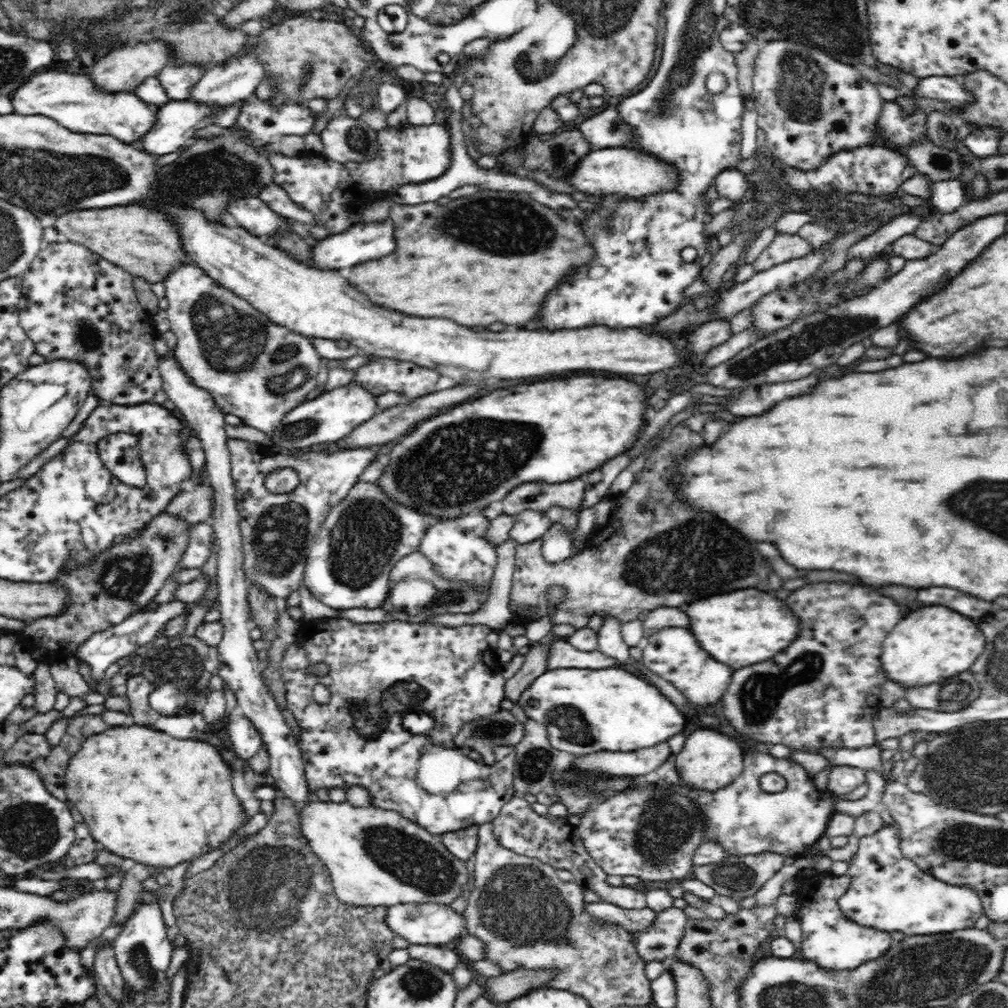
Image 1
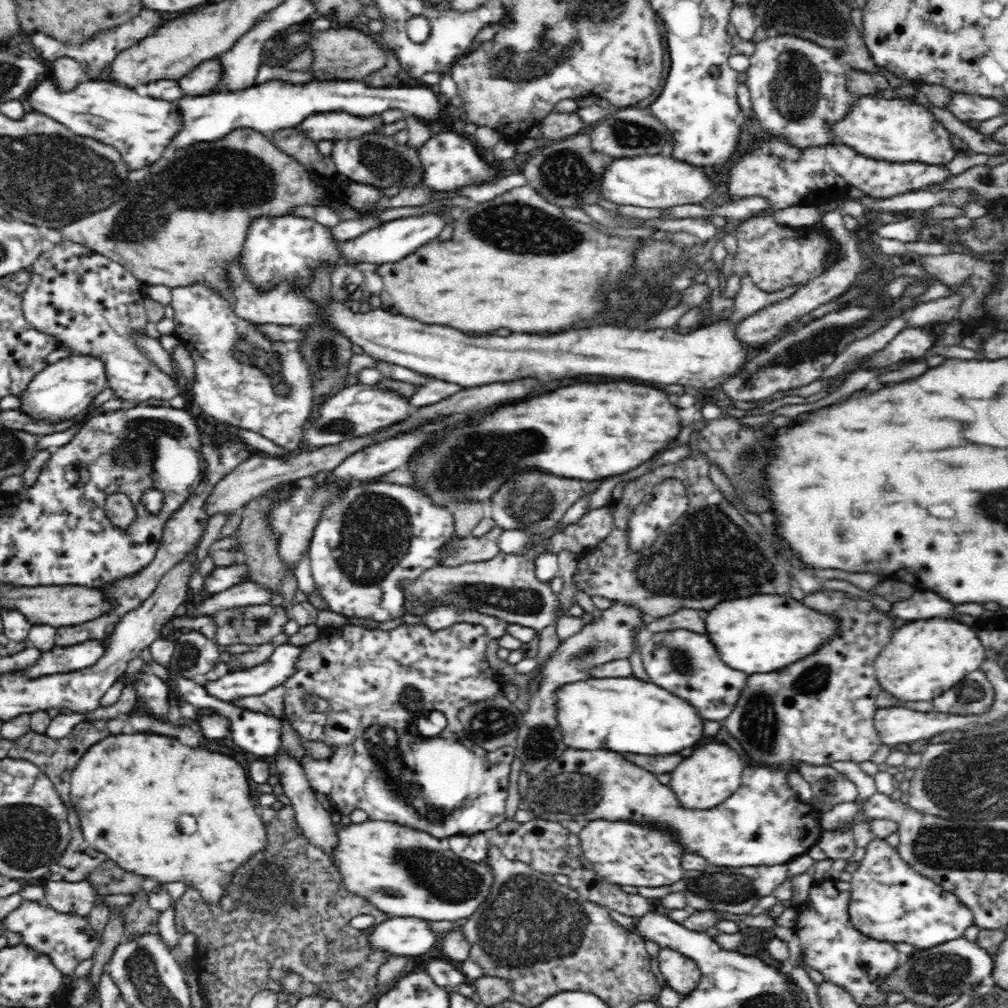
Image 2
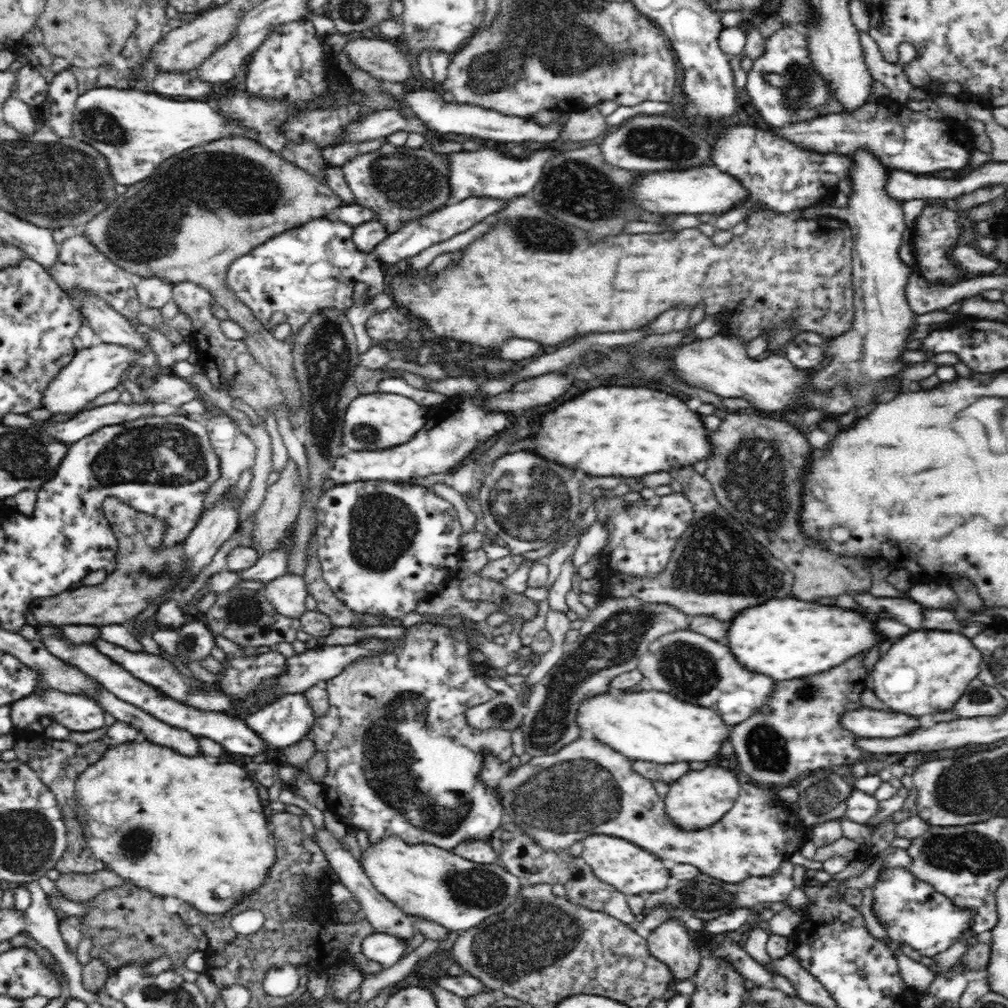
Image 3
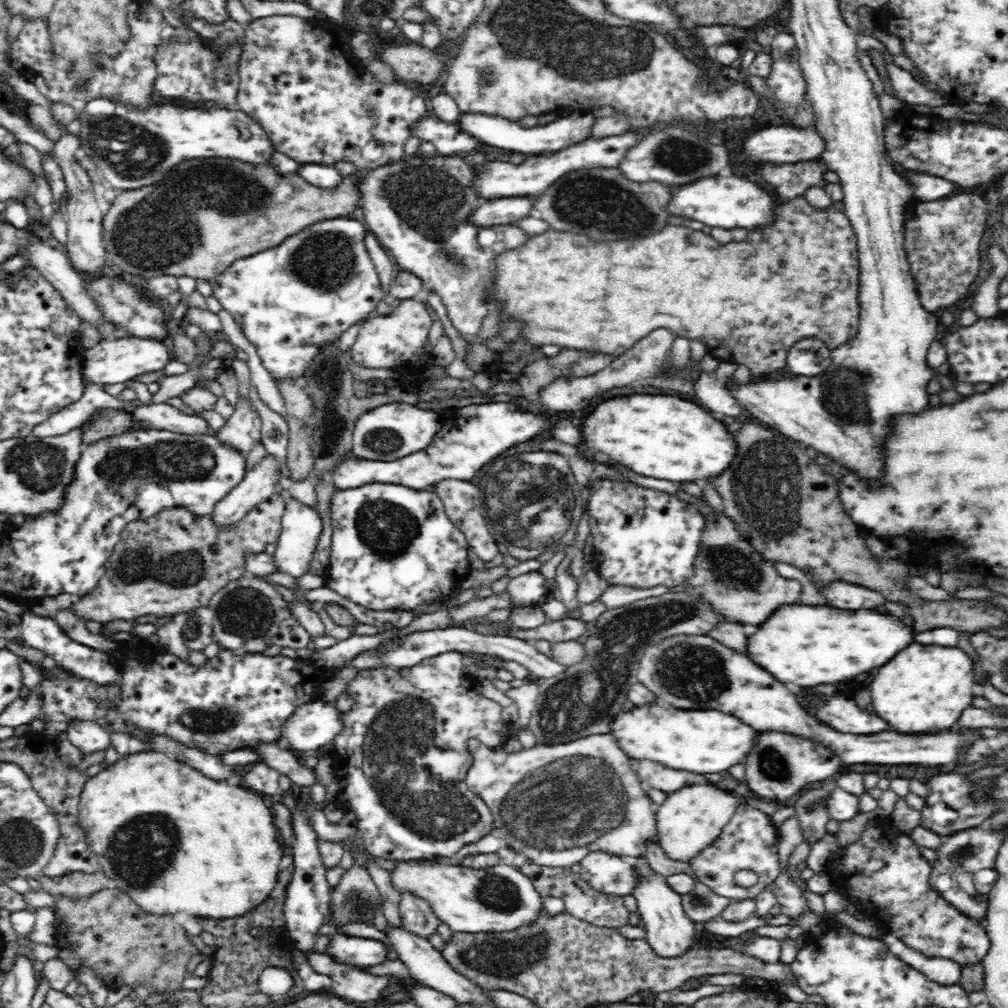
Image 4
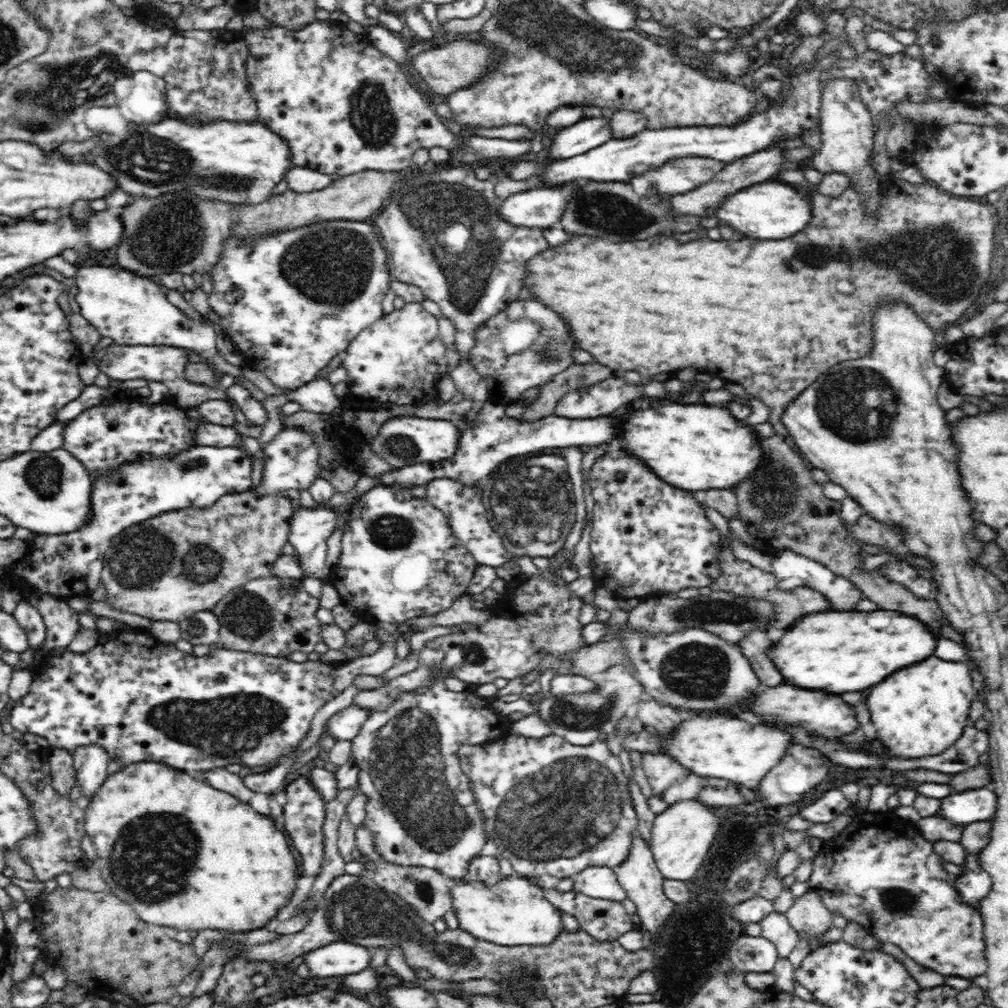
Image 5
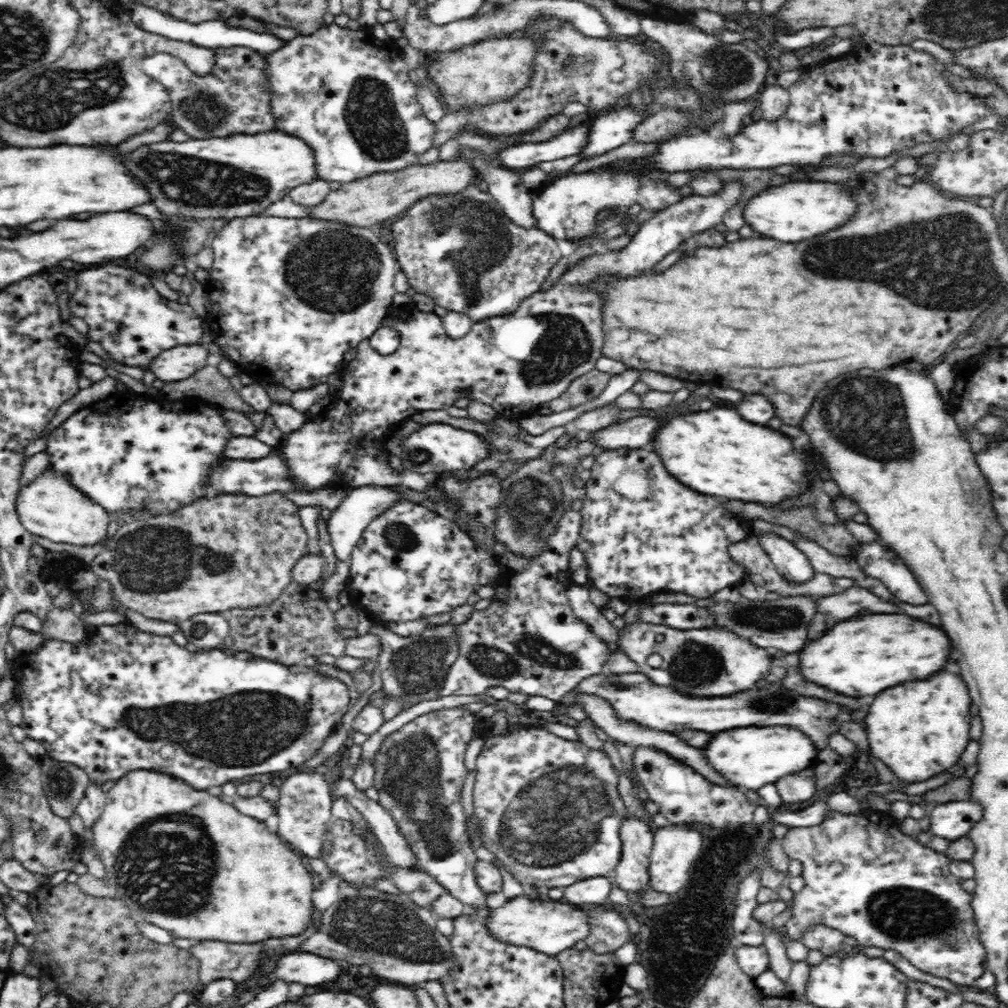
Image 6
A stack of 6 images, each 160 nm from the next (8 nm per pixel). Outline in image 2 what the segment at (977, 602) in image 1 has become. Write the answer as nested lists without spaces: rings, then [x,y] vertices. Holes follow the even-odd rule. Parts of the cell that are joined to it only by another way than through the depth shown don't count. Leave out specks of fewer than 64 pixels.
[[[916,589],[906,600],[892,602],[891,607],[896,618],[907,624],[918,620],[930,620],[930,617],[952,617],[955,612],[954,603],[934,591],[923,589]]]

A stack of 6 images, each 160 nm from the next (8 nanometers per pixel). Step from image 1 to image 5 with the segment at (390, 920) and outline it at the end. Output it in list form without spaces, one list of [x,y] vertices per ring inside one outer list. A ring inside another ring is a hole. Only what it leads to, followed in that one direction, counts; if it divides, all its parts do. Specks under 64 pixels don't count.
[[[334,941],[307,952],[302,955],[302,959],[310,971],[309,978],[330,978],[335,981],[336,978],[358,974],[368,969],[372,953],[372,950],[356,943]]]

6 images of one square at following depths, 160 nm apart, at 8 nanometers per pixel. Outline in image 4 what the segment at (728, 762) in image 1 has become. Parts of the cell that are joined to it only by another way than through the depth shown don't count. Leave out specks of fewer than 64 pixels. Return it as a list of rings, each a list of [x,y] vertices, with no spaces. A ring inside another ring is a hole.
[[[688,784],[668,794],[656,812],[658,841],[664,854],[676,862],[689,863],[692,857],[708,848],[708,845],[720,836],[724,825],[728,824],[736,809],[736,798],[730,792],[720,790],[716,786]]]

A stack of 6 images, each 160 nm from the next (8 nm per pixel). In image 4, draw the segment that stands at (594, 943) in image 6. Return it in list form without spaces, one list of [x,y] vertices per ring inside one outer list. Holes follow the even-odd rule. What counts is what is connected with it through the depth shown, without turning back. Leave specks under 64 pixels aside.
[[[526,859],[518,869],[528,876],[534,888],[542,897],[554,896],[554,898],[562,898],[565,904],[565,911],[580,920],[588,921],[588,923],[596,924],[600,927],[612,928],[620,928],[629,924],[628,915],[631,912],[624,907],[622,897],[604,894],[592,889],[588,883],[585,883],[580,878],[578,873],[571,874],[568,867],[560,870],[558,867],[536,865],[536,863]]]

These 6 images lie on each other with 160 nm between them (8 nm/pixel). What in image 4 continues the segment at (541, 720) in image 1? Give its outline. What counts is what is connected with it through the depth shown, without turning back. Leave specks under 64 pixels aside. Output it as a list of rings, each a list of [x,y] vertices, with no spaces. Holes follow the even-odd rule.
[[[664,703],[644,705],[634,708],[628,714],[620,712],[611,722],[611,733],[629,758],[648,759],[664,764],[672,769],[687,770],[696,774],[718,774],[730,772],[729,769],[740,762],[745,765],[750,746],[756,744],[759,731],[747,724],[728,716],[724,712],[714,710],[678,710],[678,708],[664,708]]]

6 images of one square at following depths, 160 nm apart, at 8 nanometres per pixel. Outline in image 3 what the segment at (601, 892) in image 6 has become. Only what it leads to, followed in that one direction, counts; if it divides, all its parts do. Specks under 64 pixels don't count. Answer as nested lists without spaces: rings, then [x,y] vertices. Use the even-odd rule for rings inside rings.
[[[596,832],[588,834],[583,840],[582,858],[592,869],[594,876],[616,890],[626,894],[646,896],[646,894],[661,891],[666,888],[670,873],[669,863],[652,852],[622,837],[612,835],[596,835]]]

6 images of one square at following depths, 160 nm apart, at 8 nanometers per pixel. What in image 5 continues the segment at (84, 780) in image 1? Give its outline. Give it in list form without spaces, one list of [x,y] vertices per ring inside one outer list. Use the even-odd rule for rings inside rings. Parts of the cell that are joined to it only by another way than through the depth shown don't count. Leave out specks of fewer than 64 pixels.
[[[140,761],[122,768],[120,772],[106,778],[103,785],[97,790],[93,799],[85,811],[85,832],[90,836],[96,851],[96,859],[92,867],[99,869],[101,877],[107,883],[107,887],[118,899],[126,901],[134,907],[134,912],[144,922],[160,924],[170,930],[214,930],[224,933],[247,933],[266,927],[277,918],[280,911],[289,904],[289,900],[297,887],[295,876],[297,864],[295,853],[290,851],[286,836],[277,830],[274,823],[262,814],[252,810],[248,804],[242,804],[240,800],[232,798],[232,795],[220,790],[214,790],[212,786],[192,780],[190,774],[184,774],[171,766],[155,764],[154,761]]]

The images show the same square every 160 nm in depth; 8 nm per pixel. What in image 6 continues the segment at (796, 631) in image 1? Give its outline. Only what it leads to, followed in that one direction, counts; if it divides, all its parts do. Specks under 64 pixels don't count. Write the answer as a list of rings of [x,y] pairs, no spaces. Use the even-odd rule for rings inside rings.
[[[868,614],[856,616],[846,622],[836,624],[828,630],[820,640],[812,640],[800,652],[800,668],[802,674],[820,686],[836,690],[846,696],[866,696],[882,692],[884,688],[892,688],[892,684],[900,684],[900,680],[916,680],[916,676],[928,676],[928,672],[936,672],[936,668],[946,668],[950,658],[951,640],[940,628],[932,628],[932,624],[910,618],[906,614]]]

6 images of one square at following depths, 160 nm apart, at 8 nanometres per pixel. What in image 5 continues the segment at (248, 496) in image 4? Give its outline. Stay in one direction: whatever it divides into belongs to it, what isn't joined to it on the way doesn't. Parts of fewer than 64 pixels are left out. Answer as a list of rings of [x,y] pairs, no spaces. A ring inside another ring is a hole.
[[[286,428],[281,430],[268,444],[263,445],[265,456],[265,472],[262,484],[258,488],[253,488],[256,495],[271,495],[281,491],[289,491],[296,494],[300,490],[307,490],[318,478],[323,466],[319,461],[319,446],[315,444],[315,438],[311,432],[305,432],[301,428]]]

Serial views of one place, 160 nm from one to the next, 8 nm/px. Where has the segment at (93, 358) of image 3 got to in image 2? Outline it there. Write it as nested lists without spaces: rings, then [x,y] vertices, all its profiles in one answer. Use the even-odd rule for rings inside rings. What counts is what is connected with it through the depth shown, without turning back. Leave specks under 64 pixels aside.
[[[73,353],[69,357],[49,364],[33,376],[19,396],[21,412],[32,419],[48,420],[48,423],[60,423],[85,412],[107,385],[103,360],[92,355]]]

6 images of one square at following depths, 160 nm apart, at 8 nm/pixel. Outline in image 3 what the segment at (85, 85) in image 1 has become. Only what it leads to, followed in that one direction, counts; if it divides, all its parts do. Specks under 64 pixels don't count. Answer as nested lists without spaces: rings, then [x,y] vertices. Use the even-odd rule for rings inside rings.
[[[142,87],[93,88],[78,96],[73,114],[73,136],[104,155],[114,182],[126,187],[148,178],[166,158],[194,146],[228,140],[232,136],[262,145],[253,128],[225,116],[210,100],[176,102]]]

